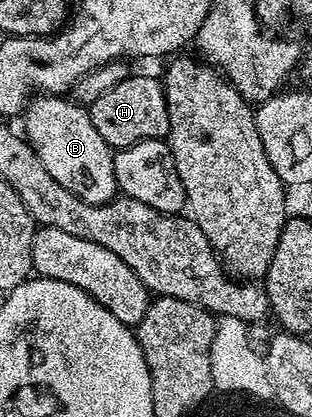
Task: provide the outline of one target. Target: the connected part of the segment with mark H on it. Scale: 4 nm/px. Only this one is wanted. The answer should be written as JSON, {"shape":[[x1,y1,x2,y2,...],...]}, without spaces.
{"shape":[[131,75,124,83,116,83,112,91,100,95,96,103,88,107,96,131,104,135,111,149,117,151,135,145,138,141,162,139,170,132,170,108,166,102,166,86,154,77]]}

